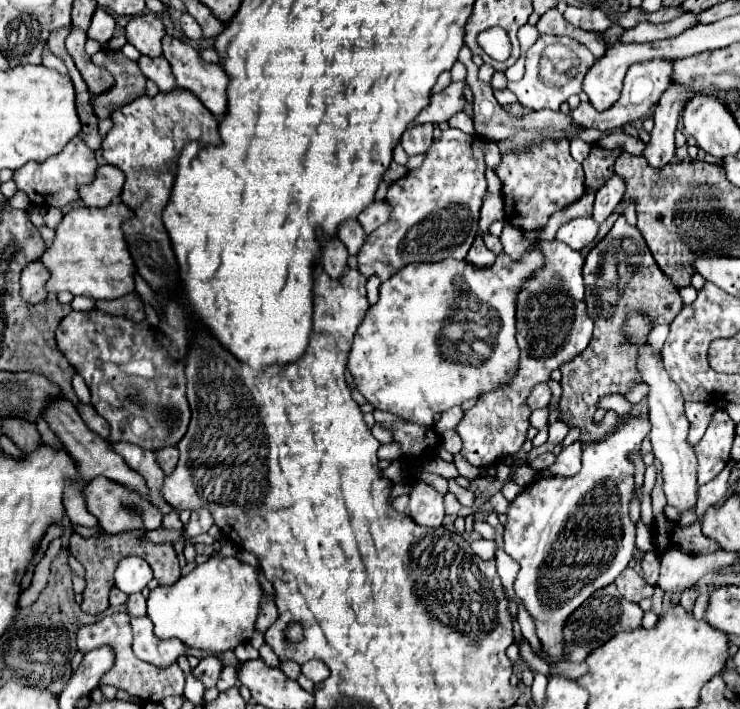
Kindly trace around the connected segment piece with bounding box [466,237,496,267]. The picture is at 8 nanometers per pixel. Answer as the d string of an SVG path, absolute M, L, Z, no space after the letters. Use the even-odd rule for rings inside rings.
M476 237L476 241L474 241L474 245L472 245L466 261L472 263L472 265L478 265L478 267L490 267L496 261L496 257L494 257L492 251L486 249L484 241L480 237Z

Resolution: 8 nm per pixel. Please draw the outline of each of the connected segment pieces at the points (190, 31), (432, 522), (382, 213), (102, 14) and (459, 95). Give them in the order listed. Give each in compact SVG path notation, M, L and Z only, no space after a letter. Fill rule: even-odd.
M184 13L180 23L182 23L182 31L184 31L184 35L188 39L200 39L202 37L202 29L200 29L200 25L194 21L194 17L190 13Z
M418 481L410 493L408 515L424 527L440 527L444 519L442 495L424 481Z
M374 201L370 207L366 207L358 215L358 223L366 229L366 235L370 235L374 229L384 225L384 221L390 217L390 205L386 201Z
M98 7L92 17L92 25L88 29L88 37L98 43L108 43L114 35L114 27L116 27L114 17L110 13L106 13L102 7Z
M450 83L442 93L436 93L430 101L430 105L426 109L422 109L418 113L418 117L414 119L414 123L442 123L448 121L454 113L462 111L466 105L464 99L464 83Z

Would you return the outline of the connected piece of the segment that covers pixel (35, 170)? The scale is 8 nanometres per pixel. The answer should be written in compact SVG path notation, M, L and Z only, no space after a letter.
M76 137L74 141L70 141L62 153L48 157L44 163L28 163L22 169L14 171L14 181L18 185L20 191L24 191L30 199L32 205L42 207L42 203L46 207L66 207L68 203L74 203L76 199L80 199L78 189L90 181L94 181L96 177L96 169L98 169L98 161L94 151L80 139Z

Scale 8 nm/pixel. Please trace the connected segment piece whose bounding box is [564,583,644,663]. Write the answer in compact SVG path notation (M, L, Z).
M614 583L608 585L608 587L604 587L604 589L598 589L598 593L594 593L590 599L586 599L582 603L582 607L578 607L572 613L572 617L568 619L568 623L564 627L566 659L582 663L596 647L600 647L602 643L606 643L616 633L638 629L640 623L642 623L642 615L644 615L644 611L638 607L638 603L632 603L632 601L624 599L618 593L618 589L616 589Z

